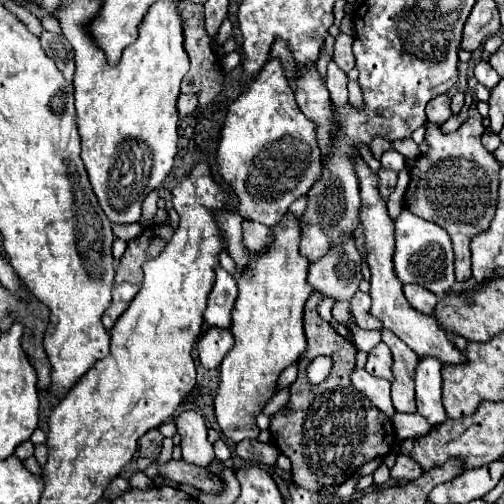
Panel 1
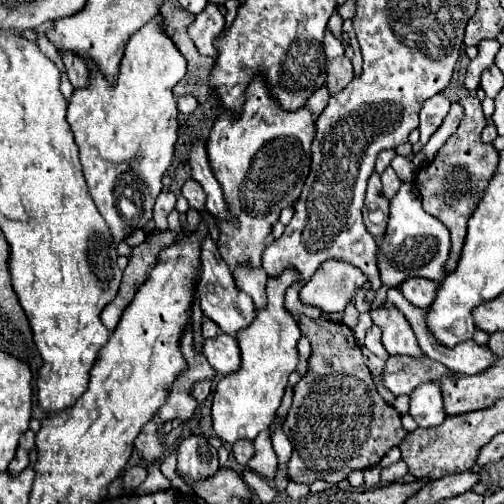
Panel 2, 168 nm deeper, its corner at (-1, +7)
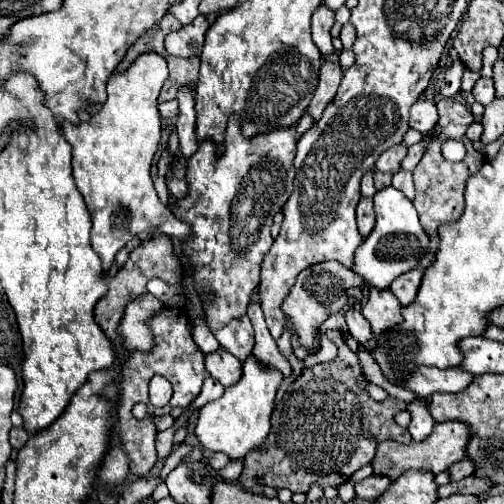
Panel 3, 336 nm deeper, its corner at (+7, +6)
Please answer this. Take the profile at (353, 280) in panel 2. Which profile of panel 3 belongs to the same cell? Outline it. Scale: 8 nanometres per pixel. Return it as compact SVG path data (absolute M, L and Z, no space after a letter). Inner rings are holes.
M322 262L322 264L302 270L296 284L292 286L290 294L284 298L284 302L280 306L282 312L286 314L286 330L296 334L300 346L304 346L306 350L310 350L310 352L318 350L318 346L320 346L318 332L320 332L322 322L330 314L340 312L348 304L346 290L356 288L358 284L362 284L362 278L358 274L352 274L352 270L342 266L340 262Z

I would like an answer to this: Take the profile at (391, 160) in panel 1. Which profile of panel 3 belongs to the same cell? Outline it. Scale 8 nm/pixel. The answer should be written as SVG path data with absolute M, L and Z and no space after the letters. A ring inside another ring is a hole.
M402 170L394 172L392 186L400 188L400 192L402 192L404 196L408 196L410 200L414 200L414 194L416 194L416 192L414 192L414 184L412 184L412 174L410 174L410 172L402 172Z

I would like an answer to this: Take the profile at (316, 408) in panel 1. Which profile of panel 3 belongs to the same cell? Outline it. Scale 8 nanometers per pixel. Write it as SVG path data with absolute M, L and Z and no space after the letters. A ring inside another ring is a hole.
M326 330L326 336L338 346L338 358L326 364L316 364L310 370L304 370L296 382L290 384L284 398L276 404L272 412L272 434L268 436L268 450L260 454L258 462L244 462L244 470L240 474L240 484L250 490L256 484L266 484L272 488L288 488L292 492L308 492L312 484L326 486L342 486L358 468L366 466L376 452L376 446L382 440L396 440L400 444L410 444L412 436L406 428L400 428L394 422L394 414L406 410L406 402L398 398L386 398L382 402L372 400L364 390L358 388L358 380L364 380L364 372L360 370L358 356L344 344L340 330Z

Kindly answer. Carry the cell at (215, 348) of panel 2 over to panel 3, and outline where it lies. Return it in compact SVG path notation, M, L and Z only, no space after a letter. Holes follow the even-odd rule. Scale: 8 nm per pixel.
M218 348L216 352L206 356L206 368L212 378L216 378L222 386L232 386L242 376L242 362L228 354L224 348Z

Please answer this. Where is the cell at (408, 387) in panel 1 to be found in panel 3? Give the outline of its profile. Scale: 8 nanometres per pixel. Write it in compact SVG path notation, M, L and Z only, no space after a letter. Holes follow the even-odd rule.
M368 286L368 300L362 306L362 314L372 324L374 336L382 334L382 330L386 330L388 326L400 324L402 322L400 310L402 310L402 304L388 288L378 290L374 286Z

